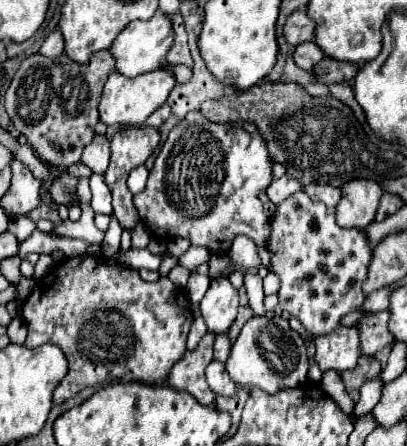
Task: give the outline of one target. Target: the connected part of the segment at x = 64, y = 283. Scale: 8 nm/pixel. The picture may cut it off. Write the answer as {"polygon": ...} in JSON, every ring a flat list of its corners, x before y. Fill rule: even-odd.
{"polygon":[[81,255,65,259,61,265,49,271,43,279,35,283,35,289,25,299,21,317,27,325,27,347,39,347,45,343,55,343,63,349,69,371,53,393,53,403,61,405,63,401,75,397,85,387,105,383,105,381,141,381,155,385,169,377,171,367,187,351,187,333,193,323,193,313,189,299,181,287,175,287,167,277,161,277,157,283,147,283,141,279,139,271,111,269,105,257]]}

